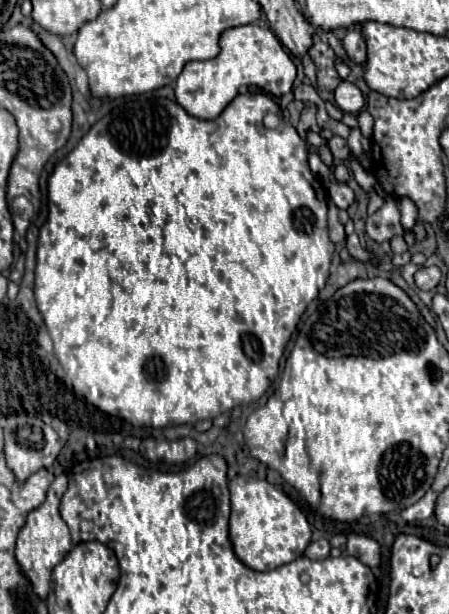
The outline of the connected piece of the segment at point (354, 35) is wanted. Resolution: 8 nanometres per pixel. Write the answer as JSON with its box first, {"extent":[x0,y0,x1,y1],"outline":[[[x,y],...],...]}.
{"extent":[343,29,367,67],"outline":[[[349,29],[345,39],[343,39],[343,47],[347,51],[347,57],[349,61],[353,63],[359,63],[361,67],[365,65],[367,61],[367,49],[365,49],[365,41],[363,41],[363,35],[359,29]]]}

